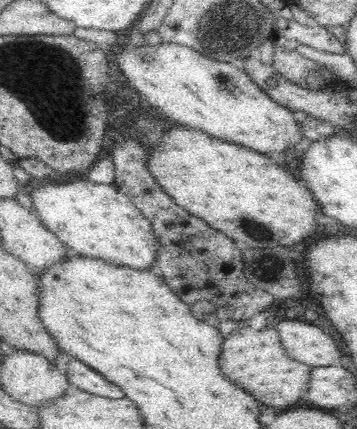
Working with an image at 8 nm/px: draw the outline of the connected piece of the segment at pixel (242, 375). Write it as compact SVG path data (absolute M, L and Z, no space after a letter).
M273 324L262 331L241 327L229 333L224 338L219 353L219 366L220 374L224 379L238 383L246 393L250 393L262 405L278 410L285 410L296 405L300 397L307 393L312 369L287 356Z

